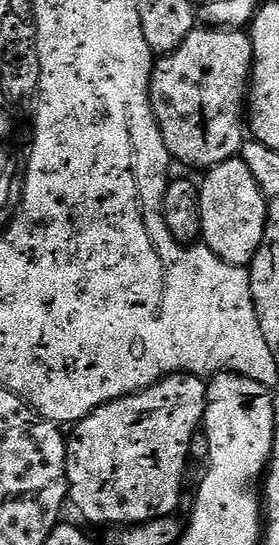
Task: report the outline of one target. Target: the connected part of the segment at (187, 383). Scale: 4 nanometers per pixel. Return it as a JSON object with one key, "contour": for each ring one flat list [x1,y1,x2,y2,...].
{"contour":[[173,373,170,377,158,377,154,382,147,384,146,388,138,393,129,393,127,397,121,397,115,401,109,401,101,405,99,409,93,409,83,421,77,422,69,430,66,443,66,478,70,484,68,494,69,504,75,505,82,512,86,521,94,525,118,525,117,527,129,527,139,525,145,521,151,521,157,517,169,517,175,512,178,500,182,497,182,476,186,473,186,460,190,457,190,444,194,441,194,432,199,432,206,416,206,387,207,382,201,377,191,373]]}

